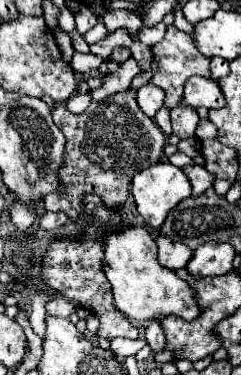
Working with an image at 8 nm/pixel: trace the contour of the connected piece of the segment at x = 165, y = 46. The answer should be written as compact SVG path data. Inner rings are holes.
M173 25L167 27L165 39L153 47L153 55L155 55L155 59L159 61L159 67L157 67L157 73L153 75L151 83L153 83L153 85L159 85L159 87L167 93L165 105L167 105L169 109L173 109L175 105L179 105L179 103L183 101L183 85L185 85L185 81L187 81L189 77L193 77L193 75L211 77L211 73L209 73L209 61L207 61L207 57L203 57L203 55L195 49L195 45L193 45L193 41L191 41L191 35L189 35L189 33L183 33L183 31L179 31L179 29L175 29Z

